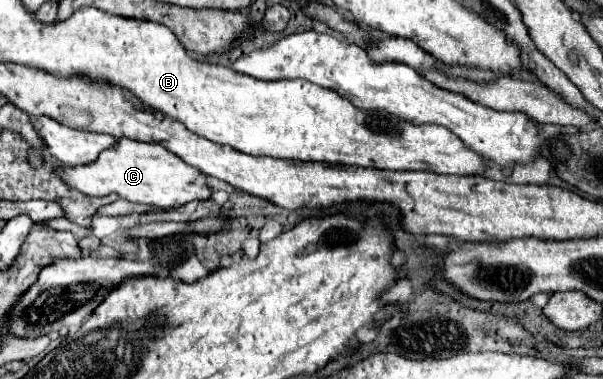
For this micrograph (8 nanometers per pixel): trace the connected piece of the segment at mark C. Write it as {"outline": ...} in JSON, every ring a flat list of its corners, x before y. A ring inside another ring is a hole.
{"outline":[[125,138,117,142,117,148,103,152,97,158,97,164,87,164,85,168,61,166,61,176,67,180,69,186,89,196,117,194,129,202,149,204,161,210,173,210,193,200,201,200,201,202,209,200,213,192,203,172,185,164,179,156,175,156,167,148,157,144,125,140]]}

